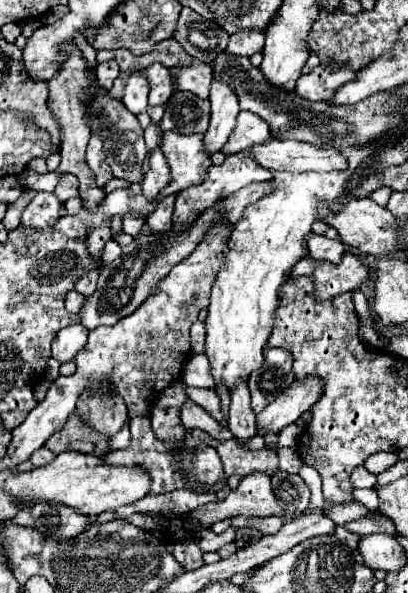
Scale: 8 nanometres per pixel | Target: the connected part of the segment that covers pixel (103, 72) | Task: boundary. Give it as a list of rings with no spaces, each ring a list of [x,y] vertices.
[[[107,60],[107,62],[101,62],[97,64],[95,68],[95,74],[97,74],[97,80],[99,80],[99,86],[103,88],[111,88],[113,86],[113,80],[119,76],[119,66],[115,60]]]

